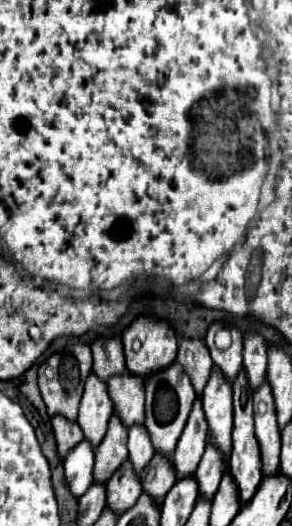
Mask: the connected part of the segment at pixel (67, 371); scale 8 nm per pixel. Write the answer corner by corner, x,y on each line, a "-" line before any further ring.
82,343
74,345
66,353
52,355
46,363
40,365
38,385
40,385
40,393
42,393
42,399
44,399
46,409
48,409
48,417
62,415
68,421
76,421
78,405
80,405
80,399
82,399
82,391
84,391
84,383
86,383
86,377
90,373
92,373
92,353
90,353
90,347
82,345

